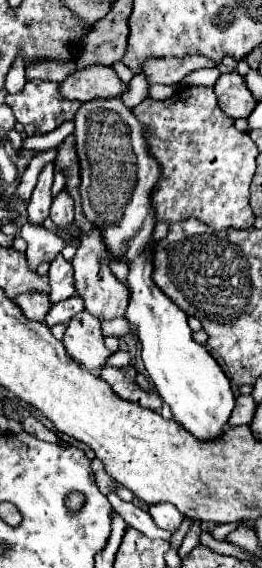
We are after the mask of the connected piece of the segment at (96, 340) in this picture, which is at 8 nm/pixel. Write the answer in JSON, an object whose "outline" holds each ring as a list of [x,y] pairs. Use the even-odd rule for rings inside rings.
{"outline":[[[87,310],[71,318],[63,336],[63,344],[67,348],[67,354],[87,370],[103,368],[113,354],[103,342],[99,320]]]}

